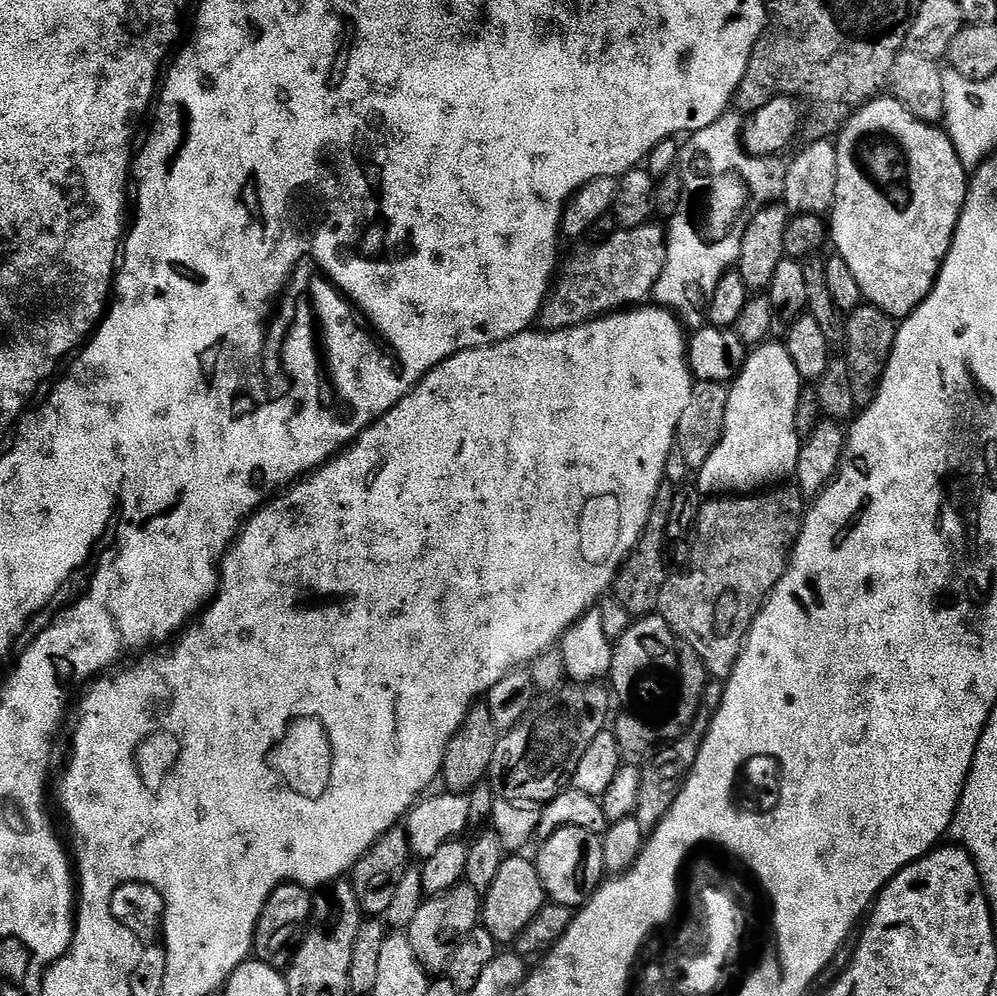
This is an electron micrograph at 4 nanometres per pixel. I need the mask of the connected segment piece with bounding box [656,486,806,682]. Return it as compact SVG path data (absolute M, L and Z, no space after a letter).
M776 486L759 494L737 494L708 498L701 503L692 540L692 557L681 576L665 575L664 585L656 603L658 615L672 628L683 647L694 650L706 666L709 677L716 682L727 681L744 648L754 618L764 599L772 593L782 574L788 569L788 557L804 525L806 498L795 486Z

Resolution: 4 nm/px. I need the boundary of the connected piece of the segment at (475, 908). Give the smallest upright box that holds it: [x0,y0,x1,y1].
[406,882,482,974]

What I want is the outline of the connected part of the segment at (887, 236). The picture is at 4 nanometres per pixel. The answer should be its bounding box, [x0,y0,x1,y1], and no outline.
[830,94,969,321]

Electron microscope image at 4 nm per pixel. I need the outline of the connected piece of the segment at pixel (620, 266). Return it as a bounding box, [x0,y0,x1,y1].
[539,222,665,332]

